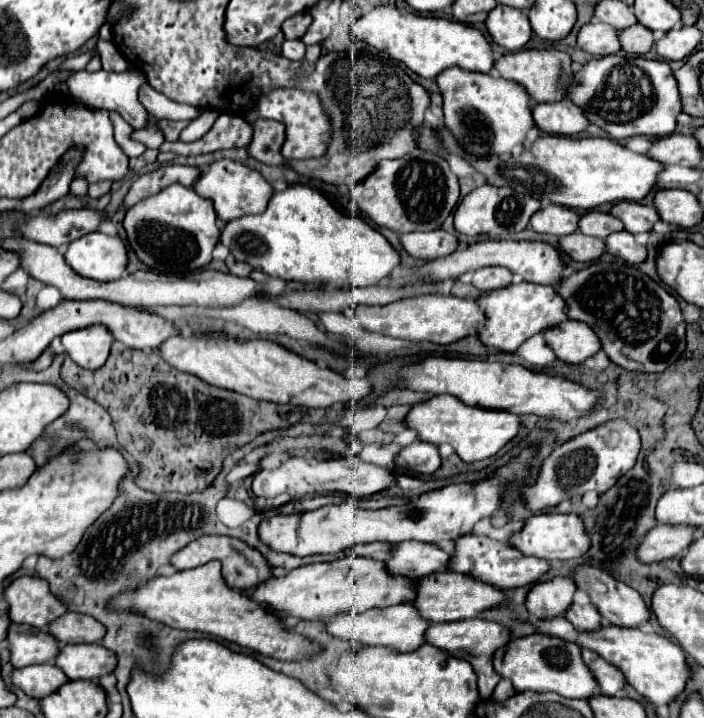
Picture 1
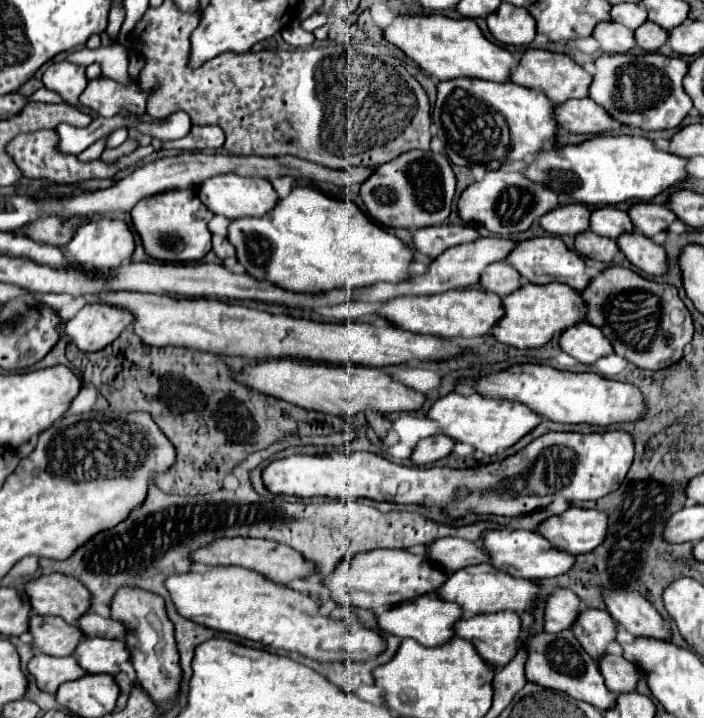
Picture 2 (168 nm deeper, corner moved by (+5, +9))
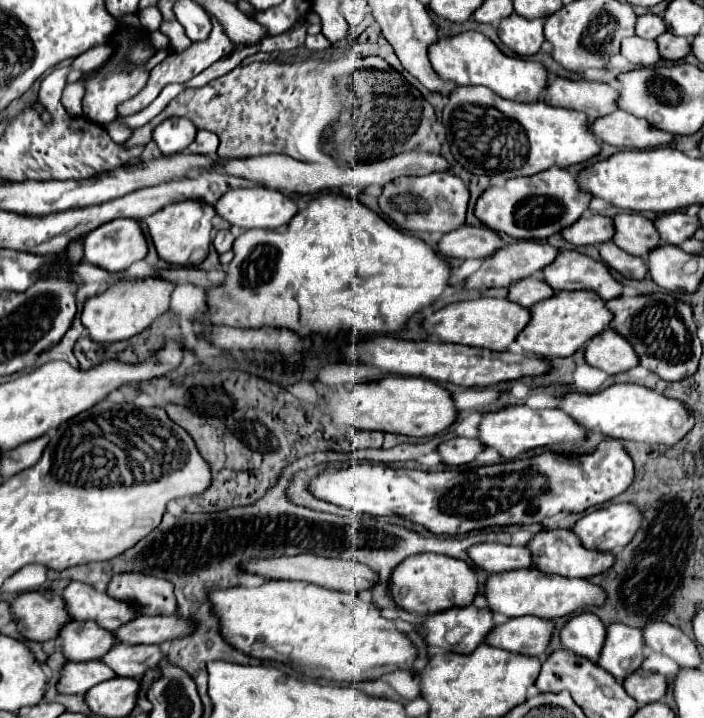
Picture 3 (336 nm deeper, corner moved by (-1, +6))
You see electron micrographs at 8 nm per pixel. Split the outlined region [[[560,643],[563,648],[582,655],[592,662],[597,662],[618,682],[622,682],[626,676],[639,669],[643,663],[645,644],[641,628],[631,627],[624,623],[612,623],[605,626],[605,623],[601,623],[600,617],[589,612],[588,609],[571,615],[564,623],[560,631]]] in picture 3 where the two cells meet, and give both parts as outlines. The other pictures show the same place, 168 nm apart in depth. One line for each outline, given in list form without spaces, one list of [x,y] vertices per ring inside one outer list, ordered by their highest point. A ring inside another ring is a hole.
[[[588,609],[569,617],[560,631],[560,643],[577,655],[598,662],[606,634],[605,623]]]
[[[624,623],[608,624],[597,664],[622,682],[641,667],[644,648],[641,628]]]

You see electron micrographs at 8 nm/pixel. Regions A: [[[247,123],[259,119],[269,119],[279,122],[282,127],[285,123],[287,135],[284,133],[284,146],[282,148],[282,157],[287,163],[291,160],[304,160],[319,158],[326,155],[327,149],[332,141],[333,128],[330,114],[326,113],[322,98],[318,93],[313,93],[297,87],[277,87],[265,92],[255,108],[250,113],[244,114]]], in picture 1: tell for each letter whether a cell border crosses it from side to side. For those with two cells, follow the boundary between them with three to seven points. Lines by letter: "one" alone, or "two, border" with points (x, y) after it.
A: one

